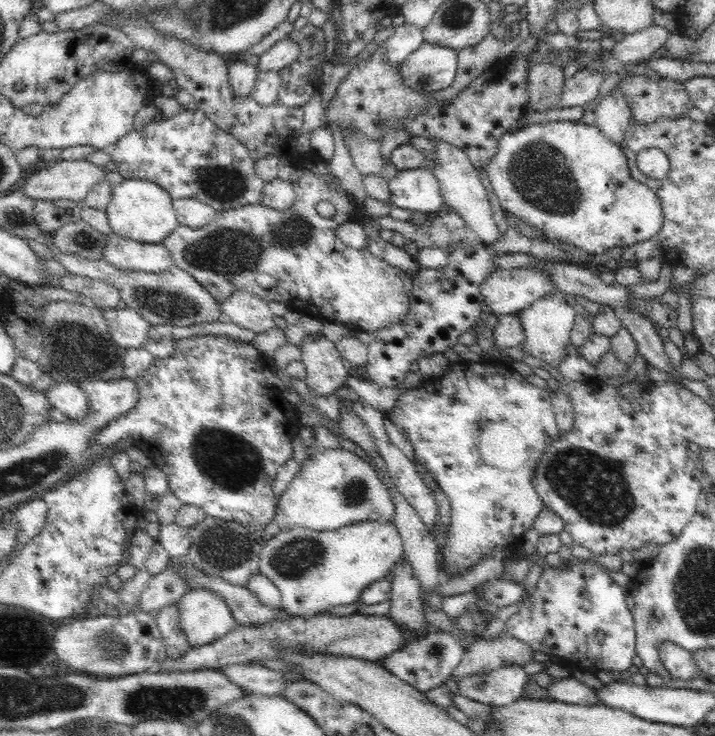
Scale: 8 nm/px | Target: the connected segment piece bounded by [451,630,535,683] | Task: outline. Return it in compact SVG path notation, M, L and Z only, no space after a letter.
M504 630L490 640L483 637L475 639L462 654L462 660L451 676L457 683L462 677L496 670L502 665L526 666L533 662L534 655L535 651L530 645Z

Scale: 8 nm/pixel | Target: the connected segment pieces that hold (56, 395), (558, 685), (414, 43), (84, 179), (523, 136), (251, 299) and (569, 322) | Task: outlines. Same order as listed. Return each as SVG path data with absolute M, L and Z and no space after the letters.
M67 380L56 382L46 392L50 405L64 413L71 420L82 420L88 414L88 397L77 382Z
M574 676L554 679L546 688L550 699L570 705L595 705L599 702L595 689L578 681Z
M404 23L383 44L382 57L385 57L390 64L400 64L422 44L424 44L424 37L421 30L412 24Z
M61 159L32 174L22 184L21 191L35 201L62 198L78 202L84 200L90 188L106 180L106 174L103 167L86 159Z
M580 119L577 121L558 120L544 124L529 124L517 130L509 130L506 134L503 134L502 138L498 141L498 150L496 150L494 158L490 158L487 172L495 196L497 196L501 204L501 208L504 211L513 213L520 219L528 220L531 226L538 227L538 229L542 230L542 233L546 235L548 242L564 241L570 243L570 245L574 245L574 247L584 249L584 251L596 255L604 254L604 252L608 253L608 249L614 248L614 246L624 248L634 243L648 240L655 234L658 234L658 231L662 228L662 203L658 200L658 195L656 195L649 186L632 178L624 149L614 143L614 141L610 141L610 139L598 129L598 125L596 124L584 124Z
M236 290L221 302L221 310L234 324L260 334L275 327L275 316L270 311L268 303L268 300L255 294Z
M564 292L548 294L548 296L540 298L540 300L524 308L524 310L516 313L518 321L522 323L522 332L526 335L524 342L520 344L524 354L540 358L540 360L550 363L557 370L557 362L568 355L565 346L570 341L570 331L573 329L574 319L577 315L572 308L573 305L568 304L564 298L565 295L566 293Z

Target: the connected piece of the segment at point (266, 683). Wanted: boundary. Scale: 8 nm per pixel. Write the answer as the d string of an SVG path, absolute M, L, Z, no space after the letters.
M233 664L215 668L216 672L226 674L227 677L241 686L248 693L259 695L280 695L281 690L290 680L286 679L282 672L274 671L263 665Z

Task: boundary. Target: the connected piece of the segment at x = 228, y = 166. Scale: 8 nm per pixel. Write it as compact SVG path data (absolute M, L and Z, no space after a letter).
M198 108L195 111L183 110L169 118L152 119L141 130L133 128L126 136L118 139L109 151L111 160L124 179L143 179L159 184L174 200L194 197L217 211L237 206L258 205L261 202L264 182L257 176L254 159L248 154L244 143L230 131L216 126L212 119Z

